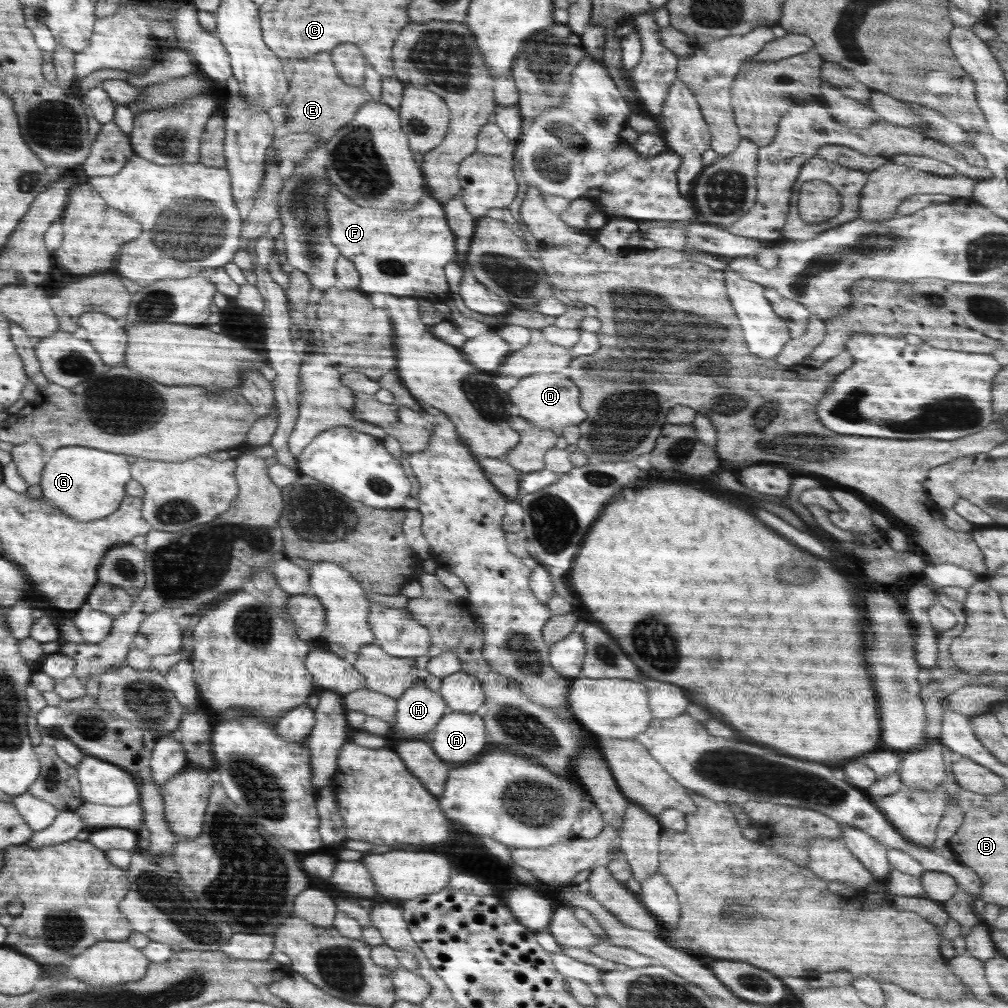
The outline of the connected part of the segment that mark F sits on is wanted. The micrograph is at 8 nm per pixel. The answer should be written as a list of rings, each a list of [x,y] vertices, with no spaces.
[[[333,183],[328,193],[329,239],[343,257],[349,258],[359,274],[360,292],[384,292],[394,296],[448,300],[444,266],[454,258],[454,234],[448,228],[442,204],[424,198],[412,212],[380,212],[356,206]]]

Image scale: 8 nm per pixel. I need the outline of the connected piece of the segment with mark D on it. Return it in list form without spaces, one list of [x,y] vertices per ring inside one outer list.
[[[532,374],[522,378],[510,392],[512,404],[520,408],[520,416],[542,430],[554,430],[564,426],[578,425],[586,420],[587,414],[580,404],[581,393],[572,380],[562,378],[560,374]]]

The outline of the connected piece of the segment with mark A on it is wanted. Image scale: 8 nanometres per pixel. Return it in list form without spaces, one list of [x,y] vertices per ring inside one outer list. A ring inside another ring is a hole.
[[[448,710],[432,730],[429,741],[438,756],[456,764],[470,762],[488,748],[485,724],[477,712]]]

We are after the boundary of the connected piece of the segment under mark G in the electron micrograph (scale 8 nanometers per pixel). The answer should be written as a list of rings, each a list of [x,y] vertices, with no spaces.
[[[63,446],[48,455],[39,483],[43,497],[61,513],[70,515],[78,522],[88,522],[118,510],[127,496],[126,484],[132,479],[131,464],[125,454],[98,450],[96,447]]]

